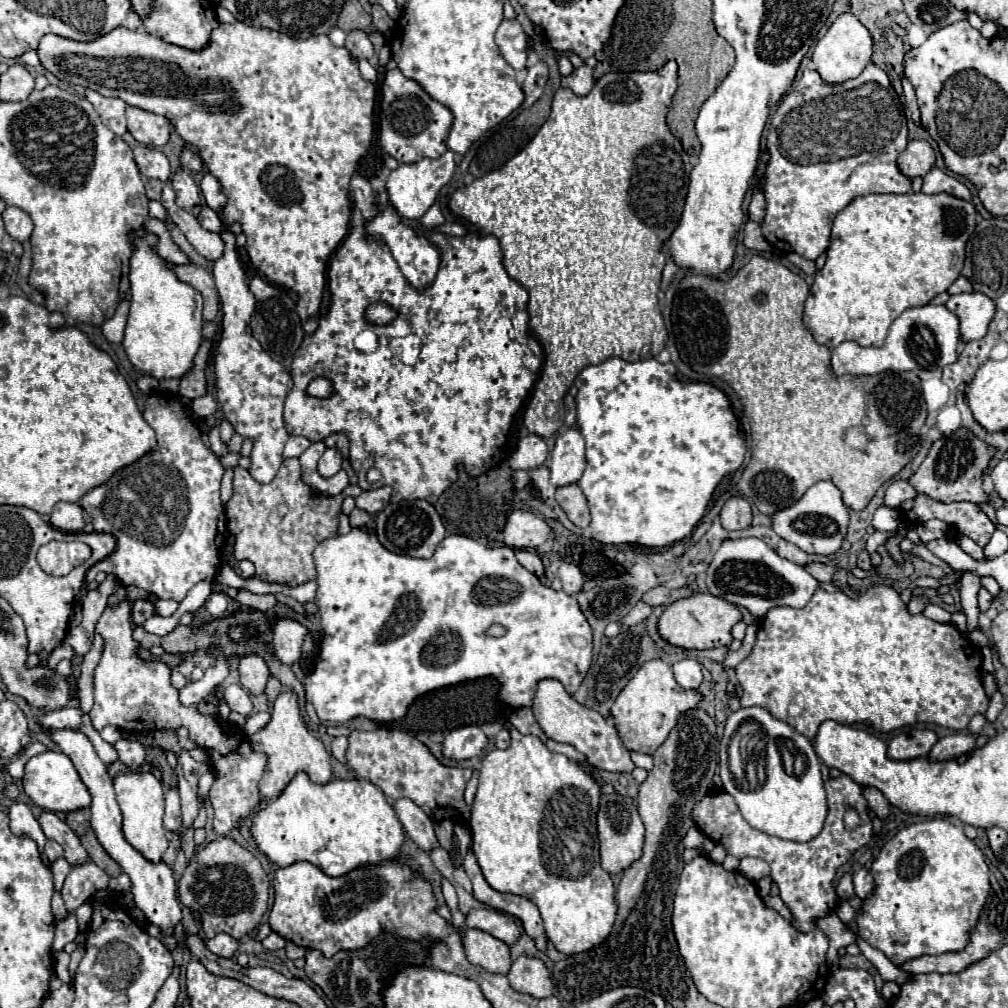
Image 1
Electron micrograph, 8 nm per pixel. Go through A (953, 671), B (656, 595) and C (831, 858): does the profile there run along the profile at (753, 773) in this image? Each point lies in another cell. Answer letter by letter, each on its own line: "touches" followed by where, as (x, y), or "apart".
A: touches (779, 719)
B: apart
C: touches (773, 835)

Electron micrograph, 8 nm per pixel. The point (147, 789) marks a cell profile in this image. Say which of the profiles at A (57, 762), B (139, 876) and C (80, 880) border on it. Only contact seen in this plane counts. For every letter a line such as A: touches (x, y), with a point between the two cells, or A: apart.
A: apart
B: touches (122, 828)
C: apart

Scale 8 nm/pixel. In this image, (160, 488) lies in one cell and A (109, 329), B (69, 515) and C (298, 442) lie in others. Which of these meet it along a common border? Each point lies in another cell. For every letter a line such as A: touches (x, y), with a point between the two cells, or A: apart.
A: apart
B: touches (84, 510)
C: apart

